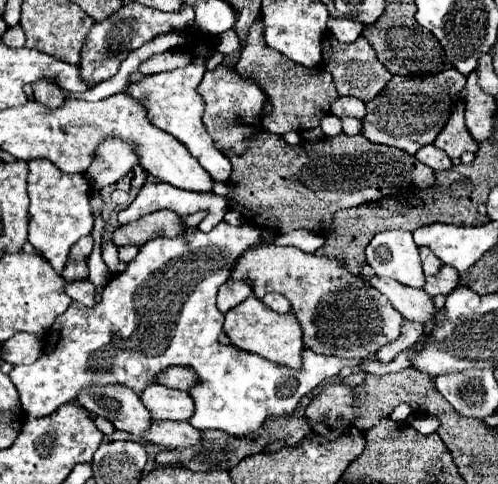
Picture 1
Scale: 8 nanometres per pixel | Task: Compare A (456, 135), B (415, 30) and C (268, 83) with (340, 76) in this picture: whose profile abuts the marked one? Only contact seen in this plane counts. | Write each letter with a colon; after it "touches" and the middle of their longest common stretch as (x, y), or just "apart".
A: apart
B: touches (377, 55)
C: touches (332, 78)

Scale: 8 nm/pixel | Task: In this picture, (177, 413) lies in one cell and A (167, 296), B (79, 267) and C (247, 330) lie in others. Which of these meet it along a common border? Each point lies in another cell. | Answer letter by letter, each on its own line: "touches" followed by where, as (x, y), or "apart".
A: touches (193, 404)
B: apart
C: apart

